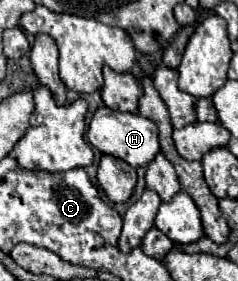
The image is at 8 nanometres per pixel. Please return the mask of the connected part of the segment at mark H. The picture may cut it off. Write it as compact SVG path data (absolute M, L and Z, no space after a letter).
M101 106L89 124L89 142L99 148L103 154L115 156L125 160L127 164L131 164L133 168L139 166L147 166L155 154L159 152L159 138L157 138L157 124L139 116L139 114L125 114L125 112L117 112L111 110L107 106Z

